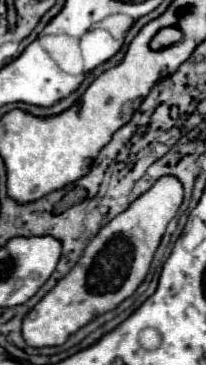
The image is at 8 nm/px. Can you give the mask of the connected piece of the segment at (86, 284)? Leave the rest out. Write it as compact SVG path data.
M160 177L124 213L104 225L84 249L78 265L56 283L50 293L24 317L22 335L30 347L64 345L72 333L88 325L94 317L112 311L128 299L150 271L152 257L160 245L166 225L182 205L182 185L176 177Z

